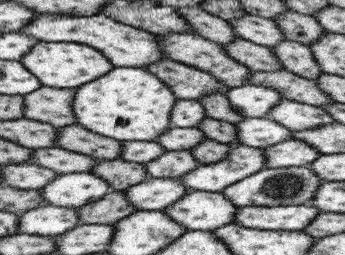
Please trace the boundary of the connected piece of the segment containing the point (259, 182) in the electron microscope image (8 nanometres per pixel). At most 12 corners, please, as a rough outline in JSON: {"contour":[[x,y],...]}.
{"contour":[[308,166],[262,168],[221,192],[237,207],[308,205]]}

